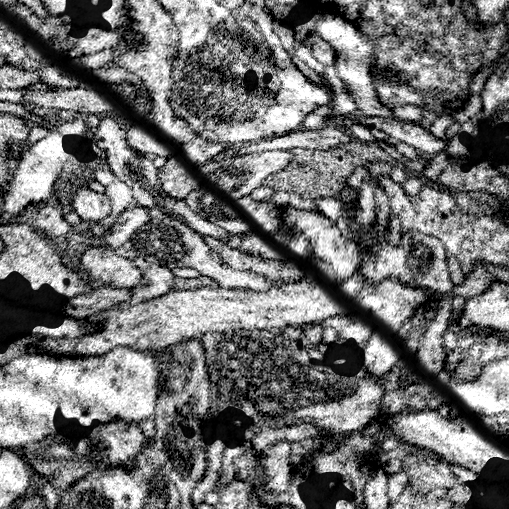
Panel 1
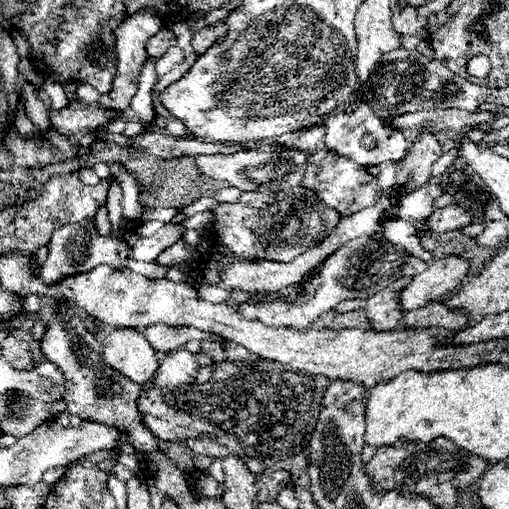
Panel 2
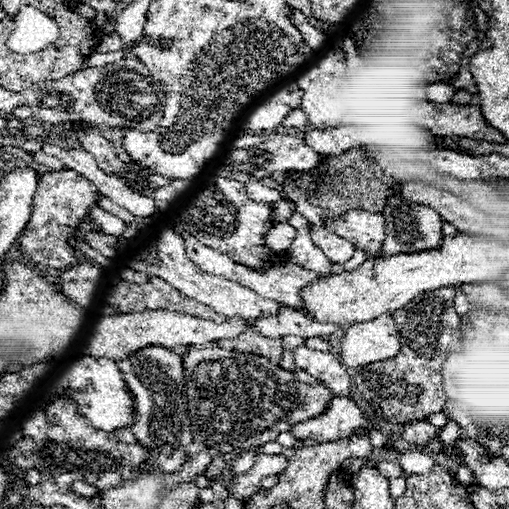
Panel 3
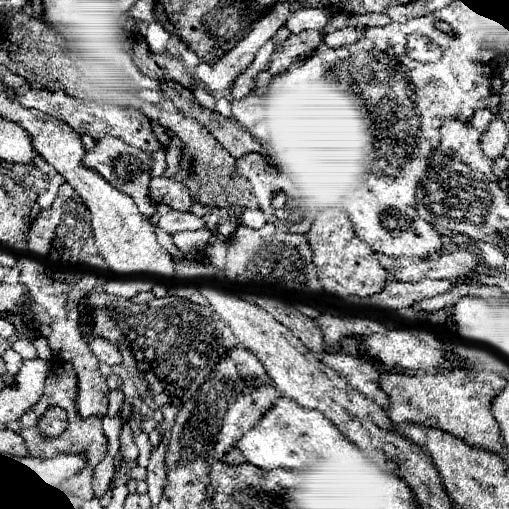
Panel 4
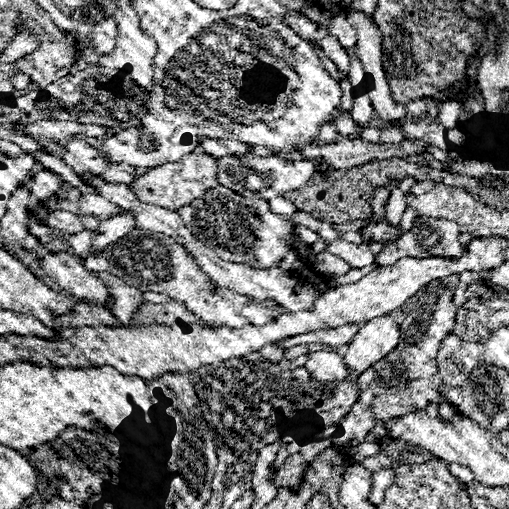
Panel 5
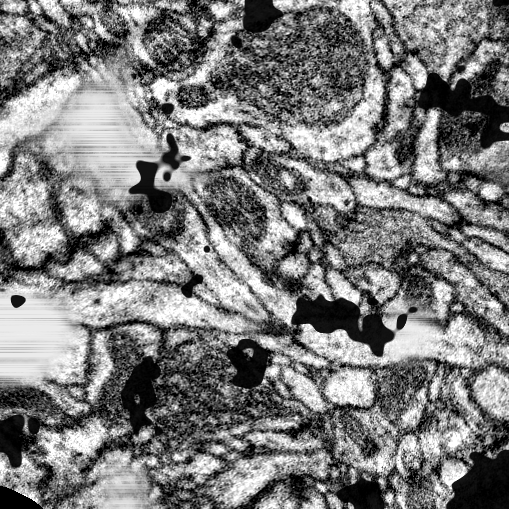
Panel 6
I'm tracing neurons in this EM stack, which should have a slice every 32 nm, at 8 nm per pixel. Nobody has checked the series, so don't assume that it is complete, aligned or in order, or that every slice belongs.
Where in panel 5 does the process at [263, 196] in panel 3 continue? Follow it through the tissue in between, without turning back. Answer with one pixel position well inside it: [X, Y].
[280, 206]

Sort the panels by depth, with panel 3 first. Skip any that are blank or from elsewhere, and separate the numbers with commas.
3, 6, 4, 5, 2, 1

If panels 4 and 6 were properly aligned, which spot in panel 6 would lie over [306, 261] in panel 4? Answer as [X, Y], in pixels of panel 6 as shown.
[218, 174]

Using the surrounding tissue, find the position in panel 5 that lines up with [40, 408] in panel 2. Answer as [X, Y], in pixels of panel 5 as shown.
[465, 392]

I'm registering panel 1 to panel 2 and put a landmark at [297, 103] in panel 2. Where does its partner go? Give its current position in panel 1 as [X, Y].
[218, 115]

